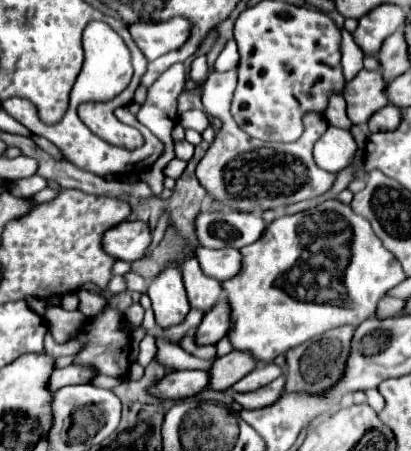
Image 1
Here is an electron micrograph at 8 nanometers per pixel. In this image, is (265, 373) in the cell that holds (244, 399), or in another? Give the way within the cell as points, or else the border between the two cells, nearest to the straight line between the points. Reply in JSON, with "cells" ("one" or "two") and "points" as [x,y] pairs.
{"cells":"two","points":[[232,392],[254,392],[254,390],[267,386],[284,373]]}

